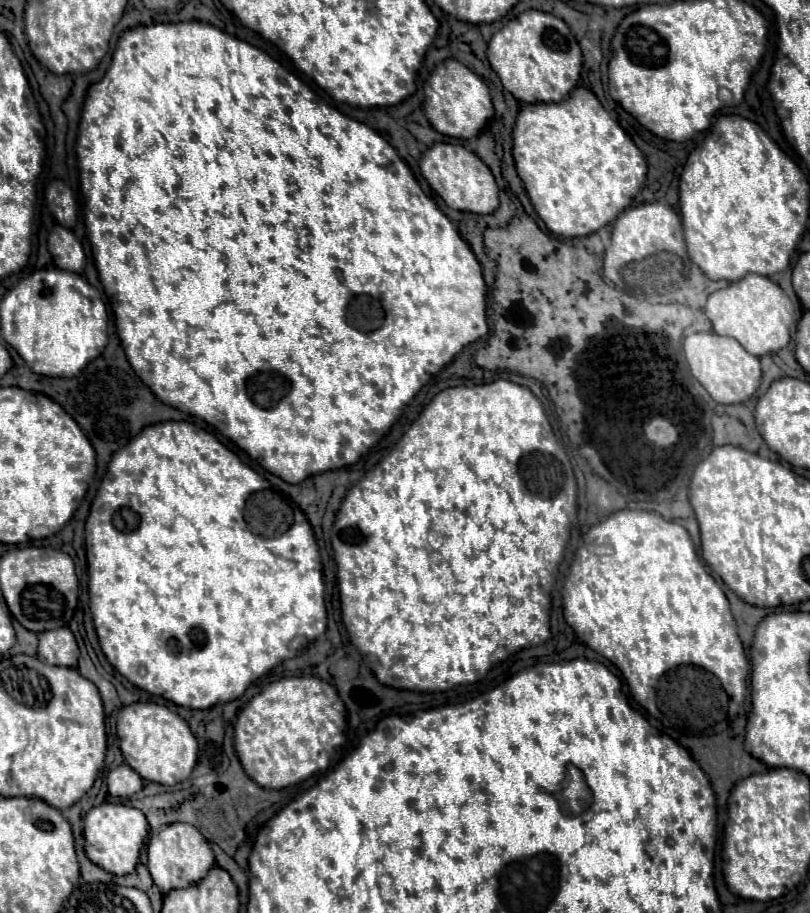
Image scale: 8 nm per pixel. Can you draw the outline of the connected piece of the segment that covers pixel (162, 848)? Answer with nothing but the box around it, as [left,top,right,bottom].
[147,822,215,894]

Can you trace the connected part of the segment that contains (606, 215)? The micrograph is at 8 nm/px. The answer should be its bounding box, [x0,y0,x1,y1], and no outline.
[513,88,647,238]

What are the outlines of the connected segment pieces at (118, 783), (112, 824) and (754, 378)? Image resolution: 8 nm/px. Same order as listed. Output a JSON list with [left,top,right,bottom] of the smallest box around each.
[[107,764,143,798],[85,804,149,874],[685,332,761,404]]

